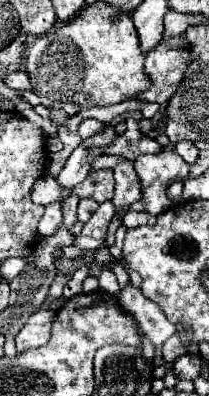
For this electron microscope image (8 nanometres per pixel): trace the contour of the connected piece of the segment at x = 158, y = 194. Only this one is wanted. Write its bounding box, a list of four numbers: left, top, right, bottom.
[134,150,190,216]

